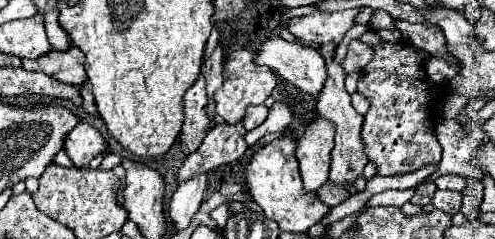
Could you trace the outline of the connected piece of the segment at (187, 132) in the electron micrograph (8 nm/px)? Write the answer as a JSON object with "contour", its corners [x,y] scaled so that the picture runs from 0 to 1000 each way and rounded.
{"contour":[[[404,301],[392,360],[384,360],[372,393],[372,527],[368,527],[368,569],[364,569],[372,644],[400,628],[412,561],[420,552],[424,502],[416,477],[420,410],[416,410],[412,368],[416,368],[416,343],[412,343],[412,310]]]}

